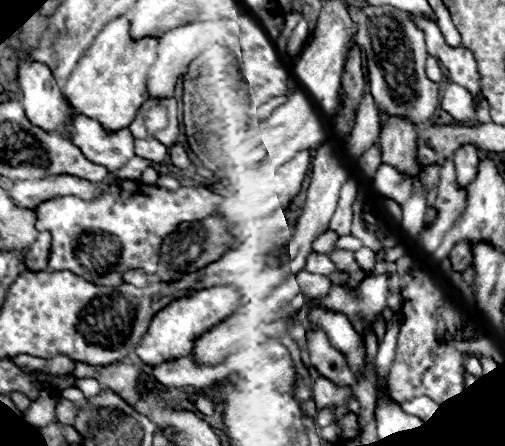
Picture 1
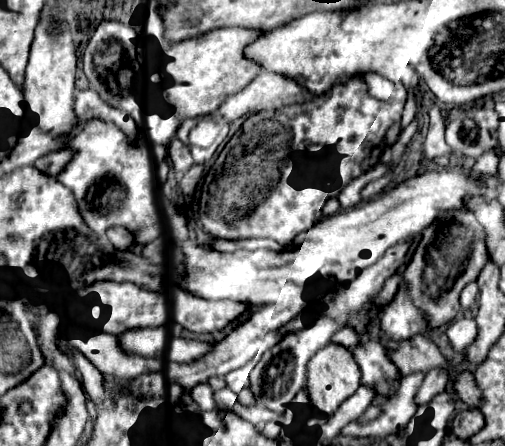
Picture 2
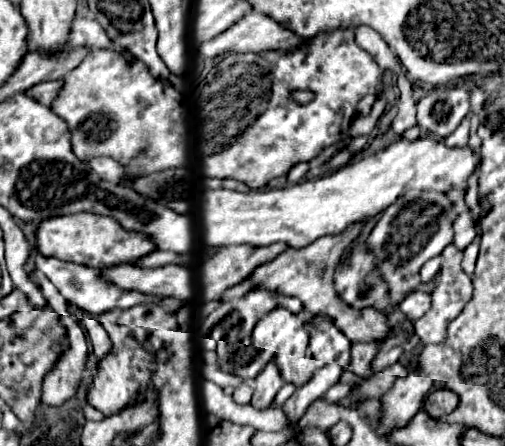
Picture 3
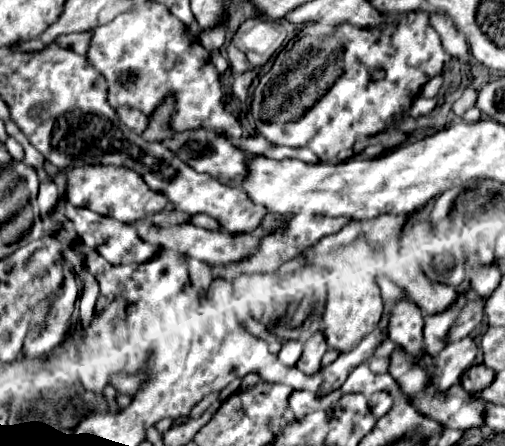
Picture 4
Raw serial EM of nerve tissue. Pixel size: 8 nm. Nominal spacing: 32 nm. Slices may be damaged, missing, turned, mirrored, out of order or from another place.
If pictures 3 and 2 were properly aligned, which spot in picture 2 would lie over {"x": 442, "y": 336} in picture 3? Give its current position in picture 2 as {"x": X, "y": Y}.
{"x": 489, "y": 358}

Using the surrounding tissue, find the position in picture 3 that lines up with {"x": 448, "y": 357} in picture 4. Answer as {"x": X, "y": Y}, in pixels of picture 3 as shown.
{"x": 409, "y": 384}

